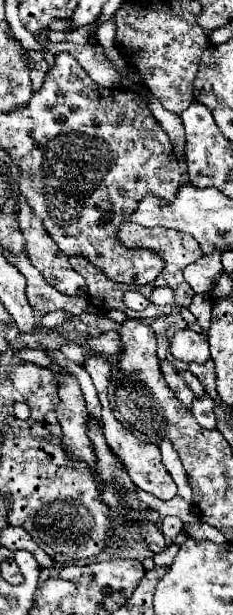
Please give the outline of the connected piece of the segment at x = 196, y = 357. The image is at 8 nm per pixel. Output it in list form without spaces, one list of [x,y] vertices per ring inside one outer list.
[[[190,329],[178,331],[170,339],[170,353],[184,363],[206,363],[208,361],[208,343],[204,333],[196,333]]]

